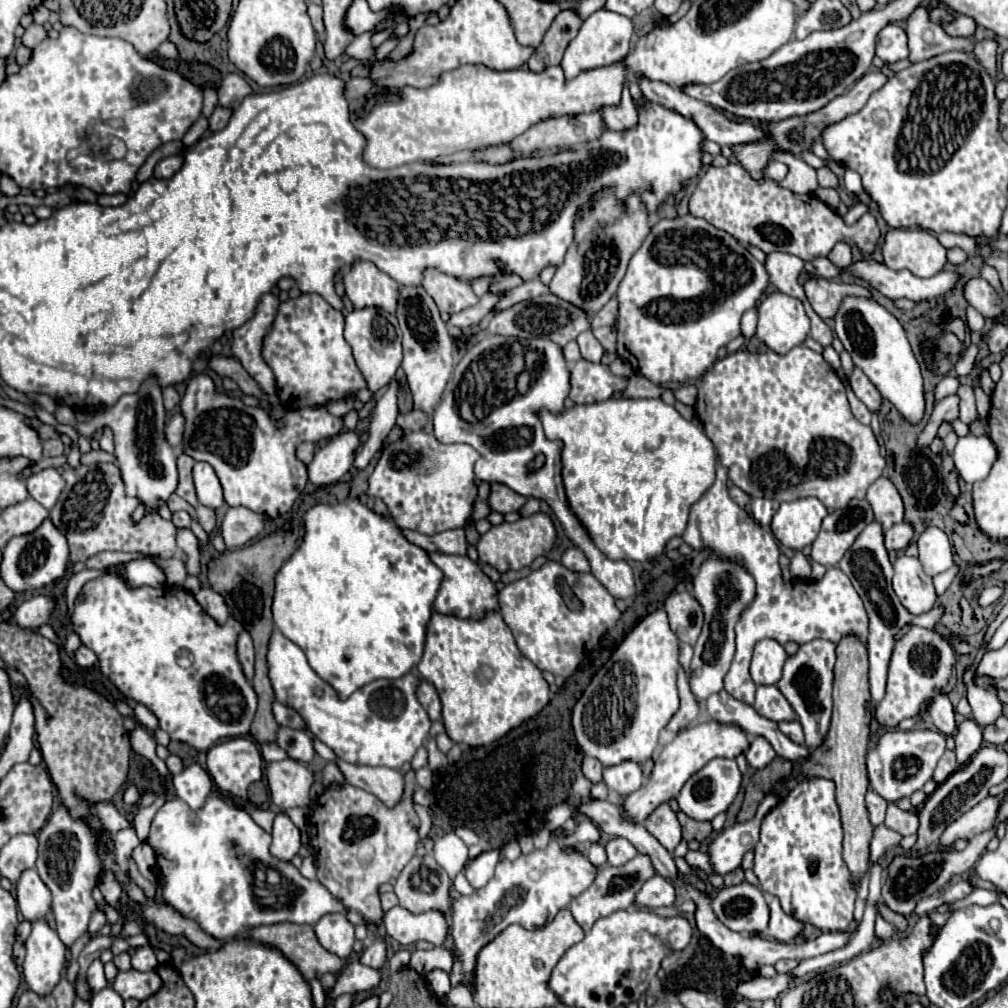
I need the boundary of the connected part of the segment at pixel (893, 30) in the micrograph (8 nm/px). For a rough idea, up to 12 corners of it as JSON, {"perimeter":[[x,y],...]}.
{"perimeter":[[888,23],[876,37],[884,63],[908,57],[906,31]]}

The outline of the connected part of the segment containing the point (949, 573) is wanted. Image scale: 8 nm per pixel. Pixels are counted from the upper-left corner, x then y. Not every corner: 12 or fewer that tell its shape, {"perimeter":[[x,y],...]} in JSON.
{"perimeter":[[954,564],[933,578],[938,596],[950,586],[958,572]]}

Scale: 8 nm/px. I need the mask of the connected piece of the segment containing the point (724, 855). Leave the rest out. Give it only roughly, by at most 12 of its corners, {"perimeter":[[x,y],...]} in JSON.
{"perimeter":[[767,794],[753,819],[718,833],[710,845],[714,873],[740,867],[760,839],[764,815],[777,803]]}

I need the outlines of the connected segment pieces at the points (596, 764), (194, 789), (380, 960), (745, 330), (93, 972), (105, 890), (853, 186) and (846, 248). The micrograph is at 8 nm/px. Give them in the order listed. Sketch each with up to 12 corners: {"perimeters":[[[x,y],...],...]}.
{"perimeters":[[[586,757],[582,773],[592,781],[602,781],[602,763]],[[188,765],[172,777],[178,797],[198,811],[212,789],[210,775]],[[384,929],[362,951],[360,963],[380,969],[386,963]],[[756,309],[742,317],[742,337],[750,339],[756,333]],[[96,959],[88,967],[88,985],[92,993],[106,987],[104,963]],[[106,873],[98,887],[104,899],[116,906],[122,889],[114,873]],[[846,171],[844,185],[850,193],[862,191],[856,171]],[[836,243],[828,259],[844,269],[852,263],[852,247]]]}

